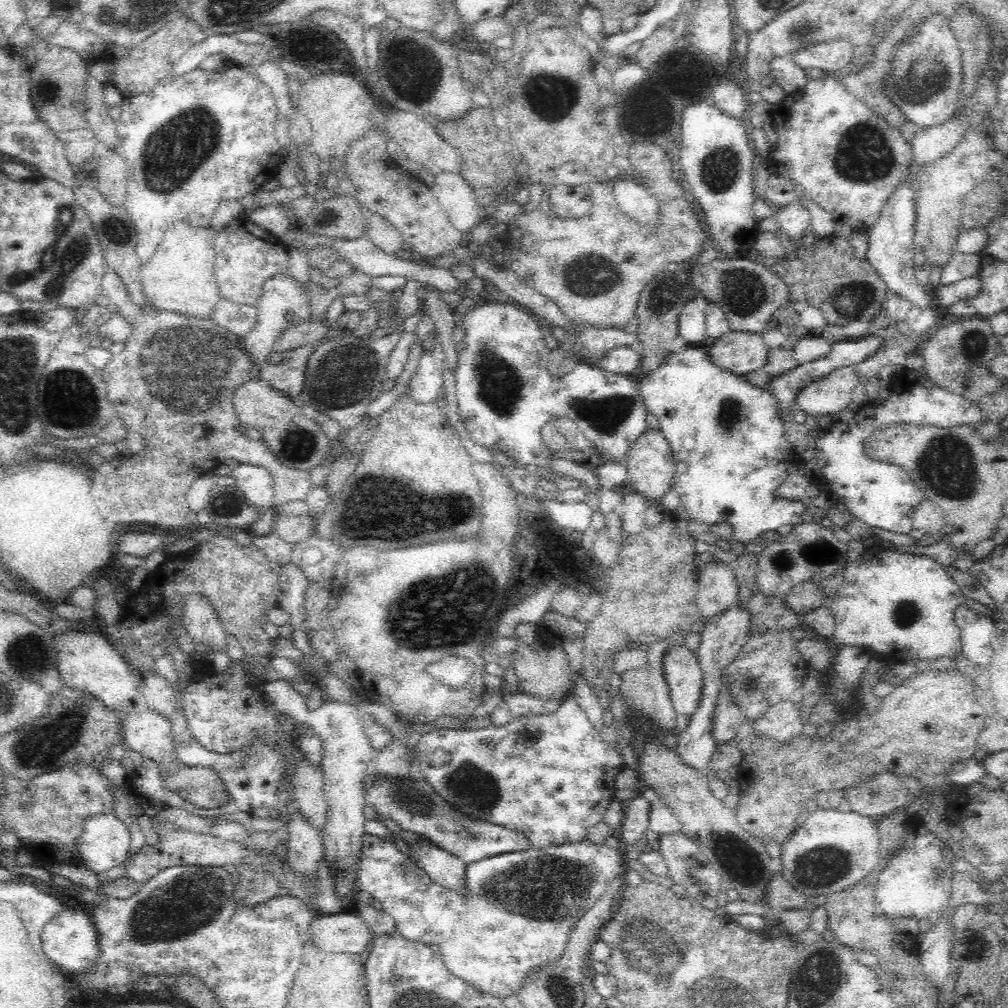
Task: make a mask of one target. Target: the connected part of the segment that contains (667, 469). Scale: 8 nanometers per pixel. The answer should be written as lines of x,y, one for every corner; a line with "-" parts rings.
647,427
638,436
638,440
634,440
623,463
627,468
628,489
640,492
648,498
660,499
671,488
675,462
670,443
660,429

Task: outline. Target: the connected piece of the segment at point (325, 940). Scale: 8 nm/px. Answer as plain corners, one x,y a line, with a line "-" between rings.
358,914
316,915
310,935
318,948
326,952
350,952
367,955
376,935

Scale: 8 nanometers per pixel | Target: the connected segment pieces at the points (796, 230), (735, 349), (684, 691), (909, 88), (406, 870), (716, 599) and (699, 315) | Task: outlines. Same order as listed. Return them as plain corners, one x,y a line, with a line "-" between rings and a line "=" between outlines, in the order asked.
800,200
780,207
776,215
779,222
779,231
790,241
800,241
805,233
810,230
810,215
=
730,330
714,342
707,353
718,368
745,376
748,372
763,368
769,349
762,333
=
685,646
672,647
664,655
666,677
676,715
692,718
702,702
703,672
697,656
=
934,15
926,19
912,34
909,41
902,43
893,63
892,78
886,84
886,92
898,109
904,113
906,120
919,127
930,128
942,126
954,116
955,107
961,100
963,92
963,62
961,50
948,21
942,15
=
365,834
363,836
361,854
359,857
357,887
359,890
368,892
371,898
375,898
380,902
383,911
387,912
395,920
395,930
398,934
408,940
420,940
424,944
437,948
443,956
443,961
447,969
454,976
458,976
458,978
465,980
468,984
482,991
482,993
496,997
503,1002
503,999
508,996
517,996
519,988
524,984
526,977
530,973
533,973
534,967
541,967
541,964
559,961
559,958
566,950
566,945
574,925
583,914
586,914
586,912
597,903
600,896
604,894
606,886
608,886
610,880
614,878
614,874
616,874
620,862
625,862
625,858
620,851
609,848
606,845
593,844
588,839
546,848
546,850
532,848
532,850
526,850
526,852
500,854
499,856
492,856
467,865
467,897
464,897
462,893
456,893
452,891
452,889
444,888
436,884
409,856
407,857
402,854
402,852
398,850
396,844
391,840
382,839
376,835
=
712,560
697,579
697,602
702,618
722,615
738,601
738,578
733,565
=
696,296
684,304
678,316
678,333
689,344
704,340
707,302

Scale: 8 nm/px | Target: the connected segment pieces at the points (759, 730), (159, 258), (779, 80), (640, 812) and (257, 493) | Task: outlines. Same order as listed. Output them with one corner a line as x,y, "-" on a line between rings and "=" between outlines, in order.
782,702
770,706
761,718
752,722
755,738
766,738
779,743
787,743
800,735
803,722
799,706
792,702
=
188,224
170,228
164,234
164,242
160,244
160,248
148,262
142,264
139,279
150,307
209,319
220,298
219,284
214,278
216,252
212,250
212,244
206,244
202,240
190,242
190,234
194,234
194,228
190,228
=
790,55
774,56
768,62
768,66
773,83
782,87
786,94
791,94
806,87
808,82
806,72
794,63
794,59
=
635,798
623,811
622,842
628,844
629,849
636,849
645,842
651,804
646,798
=
242,464
232,470
235,485
246,496
249,502
261,509
273,508
273,478
269,468
258,464

